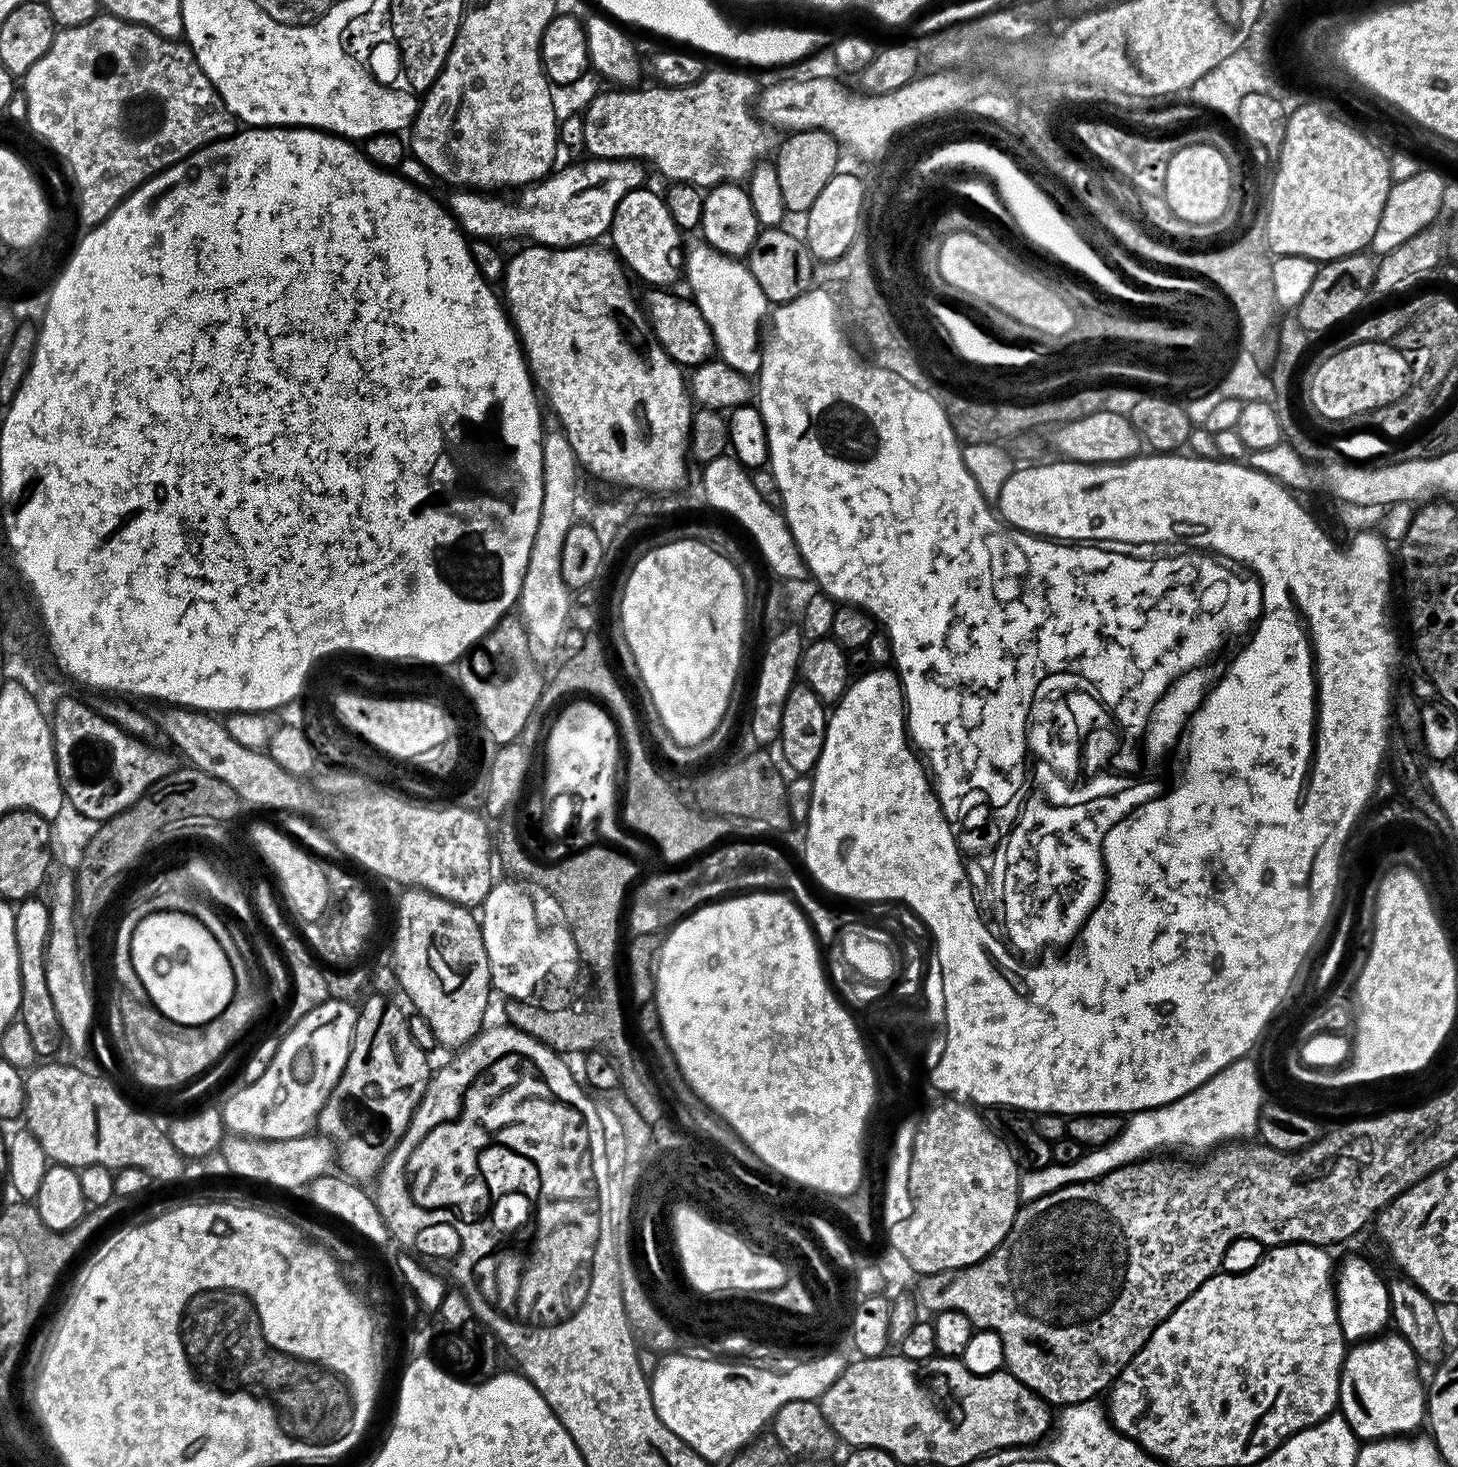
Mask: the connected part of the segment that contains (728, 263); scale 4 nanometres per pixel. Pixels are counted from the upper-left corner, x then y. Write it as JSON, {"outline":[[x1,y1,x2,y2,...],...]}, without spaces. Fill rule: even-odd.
{"outline":[[706,242,699,243,682,256,682,268,688,271,688,284,692,287,691,299,709,323,719,359,739,372,759,373,762,355,760,327,763,324,765,327,770,302,762,294,762,286,749,276,739,259,724,255]]}

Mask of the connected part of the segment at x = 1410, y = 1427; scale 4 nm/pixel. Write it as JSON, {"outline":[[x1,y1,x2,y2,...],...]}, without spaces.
{"outline":[[1381,1334,1363,1342,1356,1342,1347,1349,1344,1366,1340,1370,1338,1381,1338,1412,1352,1428,1357,1441,1371,1442,1385,1438,1400,1438,1412,1434,1420,1423,1426,1420,1426,1388,1420,1385,1420,1376,1416,1373,1418,1358,1411,1347,1399,1334]]}

